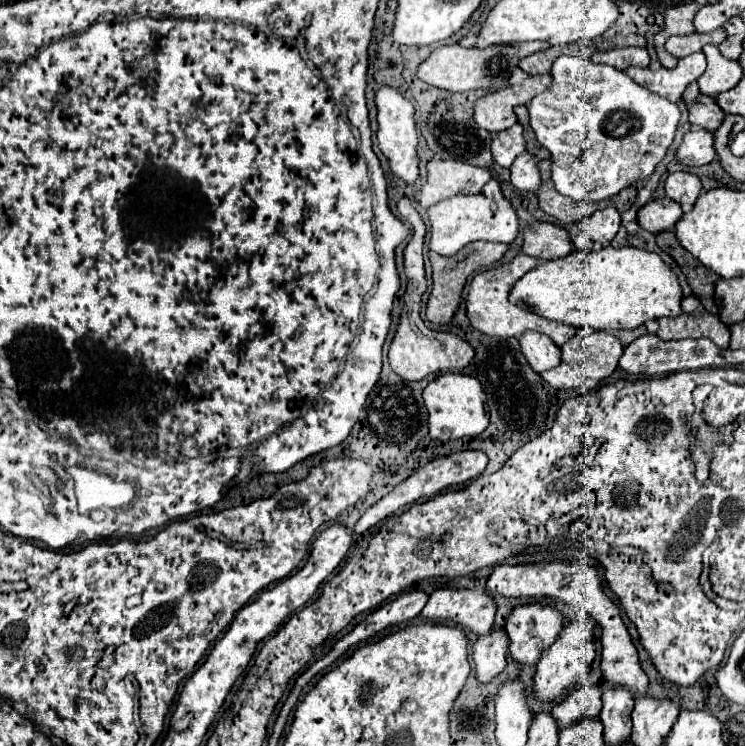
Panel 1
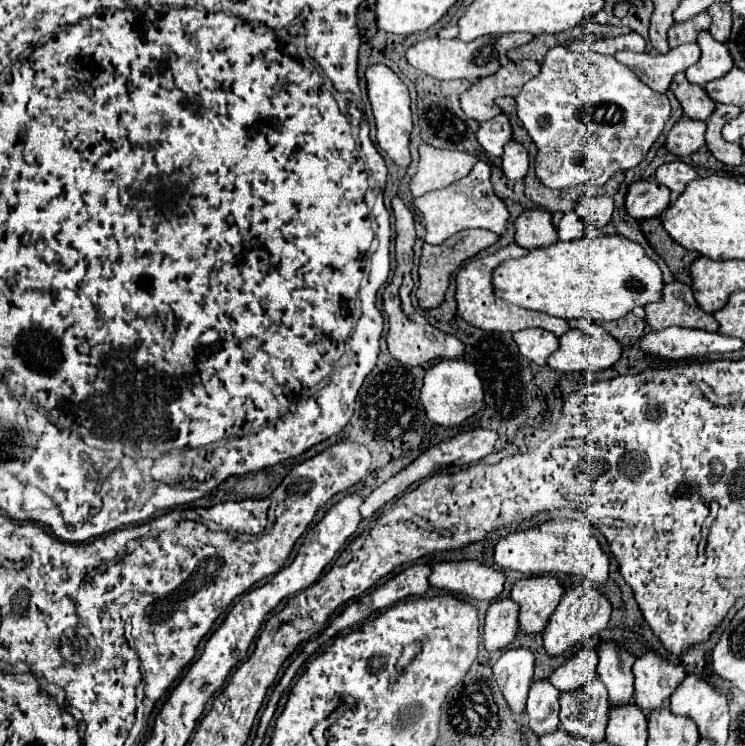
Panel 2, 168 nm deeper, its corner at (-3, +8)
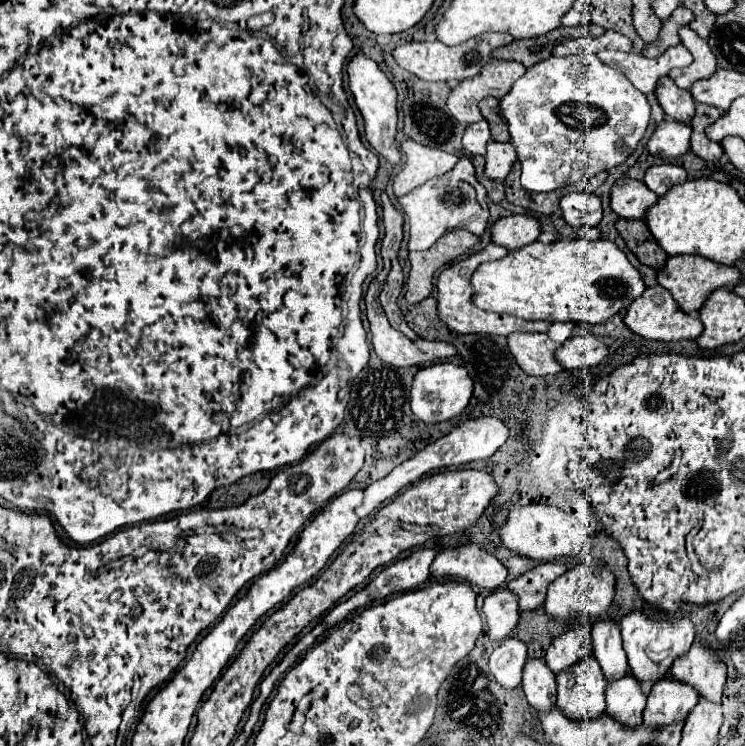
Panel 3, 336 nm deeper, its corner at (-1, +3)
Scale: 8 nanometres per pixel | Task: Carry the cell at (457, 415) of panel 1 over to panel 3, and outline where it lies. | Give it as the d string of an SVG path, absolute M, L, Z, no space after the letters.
M435 363L417 371L411 387L411 411L425 423L439 423L463 413L473 395L473 381L465 367L455 363Z

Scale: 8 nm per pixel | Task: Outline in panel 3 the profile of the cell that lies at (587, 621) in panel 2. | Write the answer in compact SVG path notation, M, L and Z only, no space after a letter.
M587 555L581 563L577 563L573 569L567 569L559 579L555 579L545 597L545 611L555 619L573 619L577 613L589 613L593 617L605 615L615 595L615 575L601 563L601 559L595 559Z

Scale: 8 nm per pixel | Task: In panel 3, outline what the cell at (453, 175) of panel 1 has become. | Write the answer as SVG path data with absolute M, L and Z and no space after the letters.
M411 139L401 143L401 151L405 153L405 165L393 177L393 191L397 197L407 195L409 191L413 191L431 177L451 171L453 163L457 163L457 155L445 153L441 149L425 147Z

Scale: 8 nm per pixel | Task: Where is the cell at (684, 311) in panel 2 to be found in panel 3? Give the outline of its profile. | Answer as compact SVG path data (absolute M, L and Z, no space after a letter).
M649 287L639 299L635 299L629 309L627 315L623 317L623 323L639 337L643 339L657 339L657 341L679 341L679 339L697 339L697 335L701 335L701 321L697 315L691 313L683 313L677 303L673 303L673 297L669 297L669 293L661 287Z

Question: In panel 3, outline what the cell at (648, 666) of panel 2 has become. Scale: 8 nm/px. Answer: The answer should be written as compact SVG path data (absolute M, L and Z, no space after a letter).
M635 609L621 619L621 635L623 635L623 649L629 659L631 673L641 681L645 689L651 687L653 681L661 679L661 675L667 675L669 667L673 665L673 659L677 655L683 655L689 651L693 639L695 639L695 627L693 621L683 617L671 617L671 619L649 619L641 609Z

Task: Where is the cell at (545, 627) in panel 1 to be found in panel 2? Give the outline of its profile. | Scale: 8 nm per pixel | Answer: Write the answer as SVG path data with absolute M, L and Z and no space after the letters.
M531 576L515 582L511 600L519 604L519 630L525 636L541 634L563 598L563 586L553 576Z

